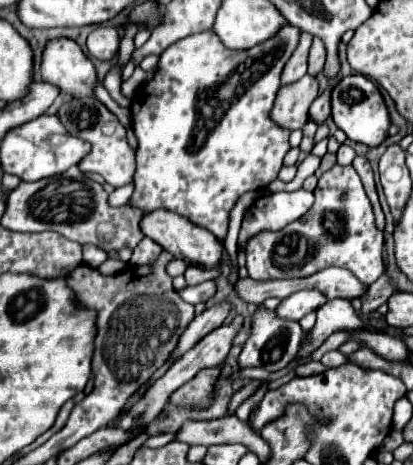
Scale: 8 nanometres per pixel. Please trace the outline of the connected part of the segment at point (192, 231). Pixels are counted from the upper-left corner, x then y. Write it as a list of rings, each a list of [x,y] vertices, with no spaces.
[[[150,211],[150,215],[144,215],[142,219],[142,231],[146,237],[156,241],[164,251],[172,253],[176,259],[186,261],[188,265],[202,265],[202,267],[214,267],[220,263],[222,257],[222,243],[216,235],[206,231],[204,227],[198,227],[190,223],[190,219],[182,219],[180,215],[174,215],[172,211]]]

